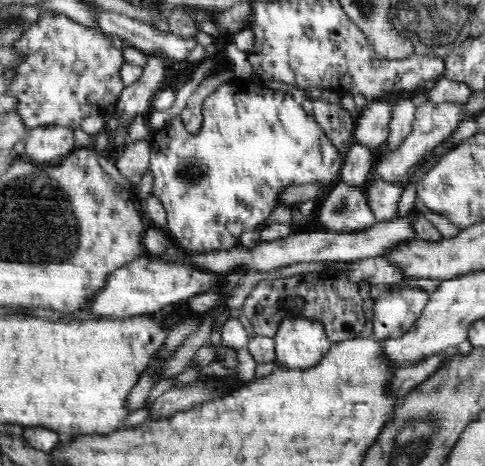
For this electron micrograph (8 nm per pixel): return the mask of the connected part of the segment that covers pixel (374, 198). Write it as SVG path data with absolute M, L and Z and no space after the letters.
M409 174L403 179L390 184L385 180L376 178L374 182L369 181L364 189L368 204L376 217L376 222L390 220L397 215L400 193L408 184Z

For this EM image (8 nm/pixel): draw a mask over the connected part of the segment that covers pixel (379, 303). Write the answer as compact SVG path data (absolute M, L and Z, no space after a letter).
M398 285L382 292L373 307L373 337L383 341L406 334L428 304L429 293L412 285Z

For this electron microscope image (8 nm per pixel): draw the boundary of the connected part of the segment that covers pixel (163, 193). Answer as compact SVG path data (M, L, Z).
M234 78L229 83L223 83L208 96L202 106L202 128L198 134L190 134L184 127L182 119L179 116L172 119L170 124L156 131L152 142L150 142L150 164L149 169L154 179L153 195L163 202L167 214L168 234L174 236L176 241L182 245L184 250L189 252L205 253L206 251L228 250L236 247L241 242L241 235L244 232L256 231L260 224L264 224L264 220L270 218L270 213L274 208L280 206L278 196L284 188L288 186L298 186L298 184L316 184L320 187L333 183L338 180L343 166L342 156L330 143L330 139L326 137L326 133L320 127L314 116L308 116L306 110L302 108L290 93L281 90L270 89L264 86L259 79L239 79Z

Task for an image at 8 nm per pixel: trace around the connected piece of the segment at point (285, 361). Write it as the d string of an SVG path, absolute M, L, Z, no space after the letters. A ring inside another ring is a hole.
M309 318L282 320L273 339L276 363L288 369L314 367L333 344L324 325Z

